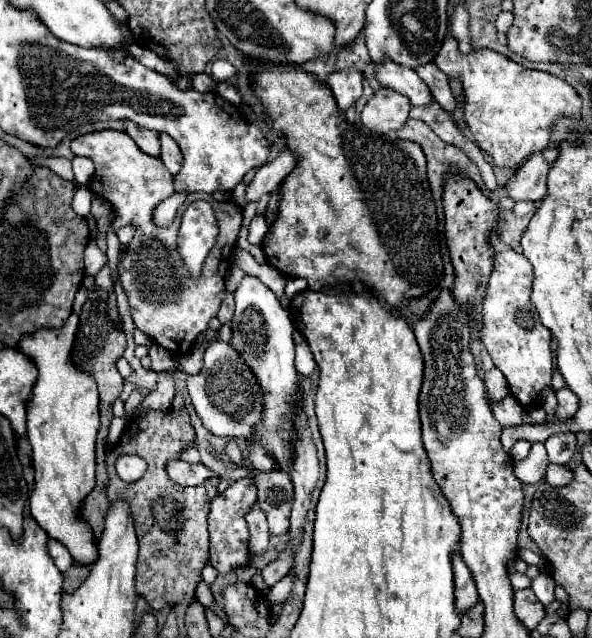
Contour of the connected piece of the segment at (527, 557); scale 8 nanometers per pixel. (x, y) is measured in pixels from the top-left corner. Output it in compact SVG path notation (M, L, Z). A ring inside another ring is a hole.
M518 551L518 555L528 563L528 565L532 565L532 567L536 567L540 573L546 573L546 563L544 563L544 559L540 557L540 555L536 555L536 553L532 553L532 551Z

